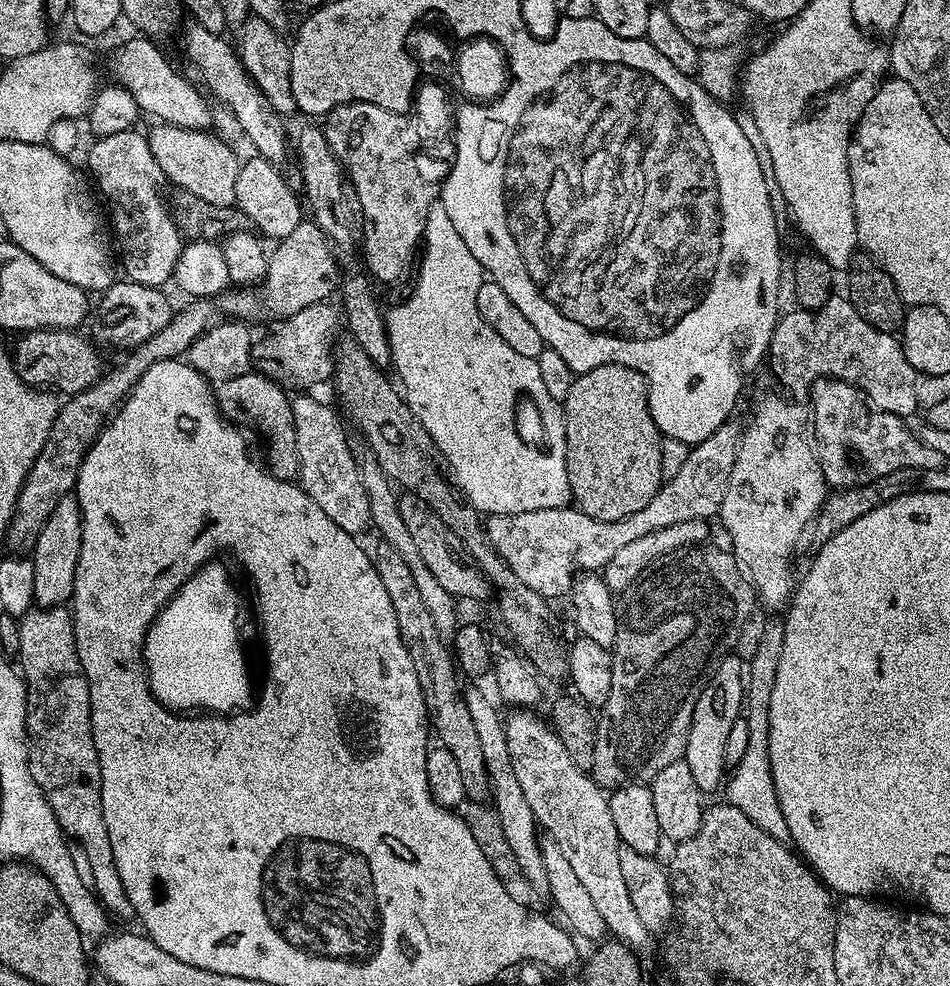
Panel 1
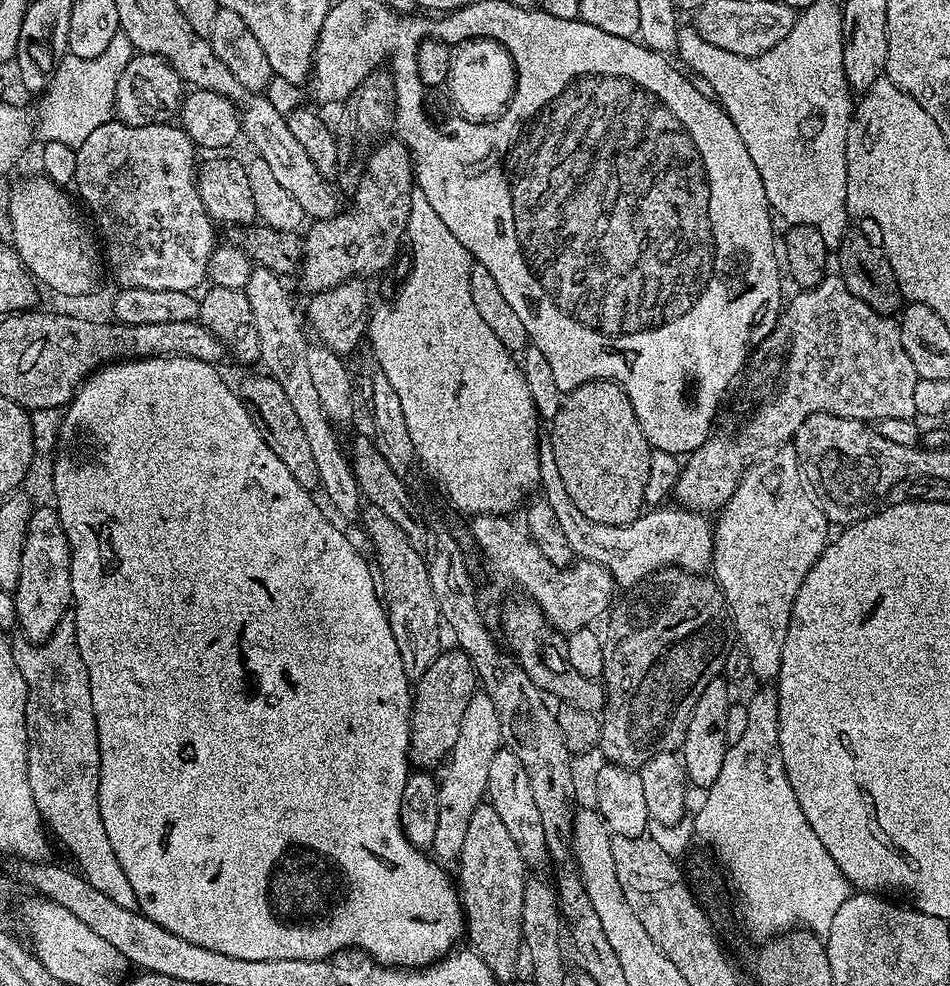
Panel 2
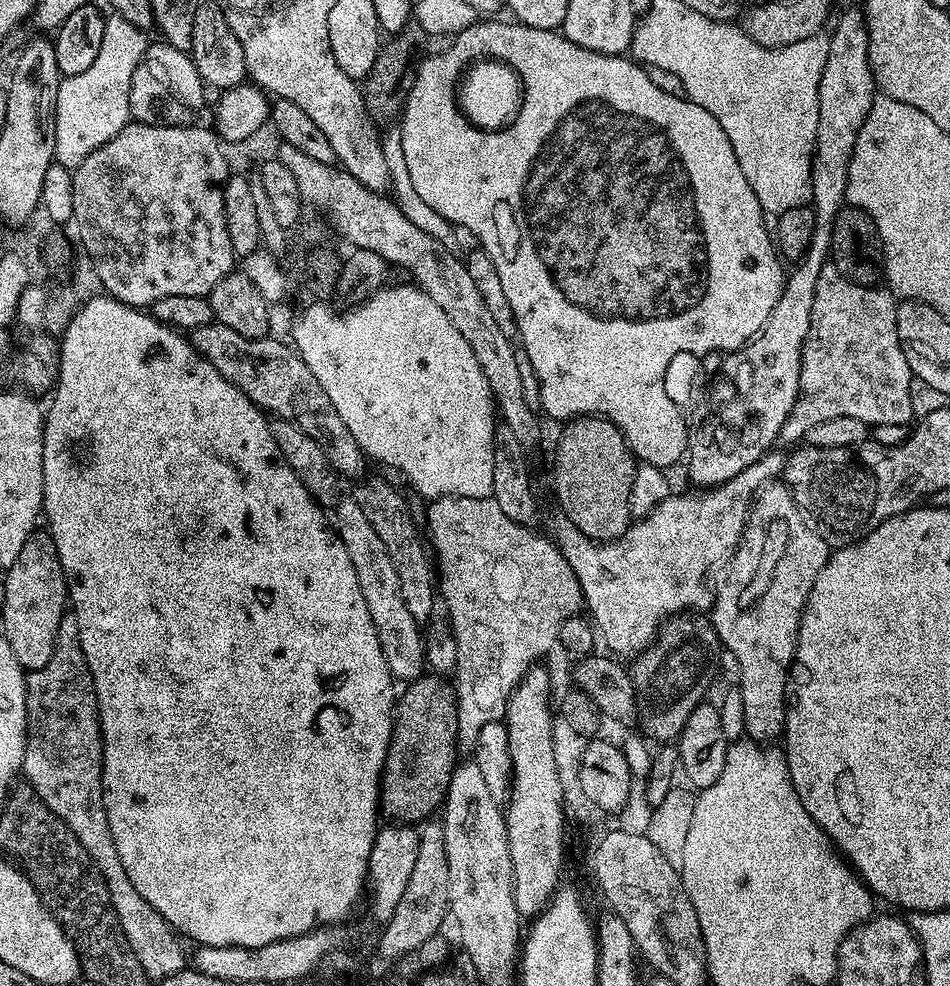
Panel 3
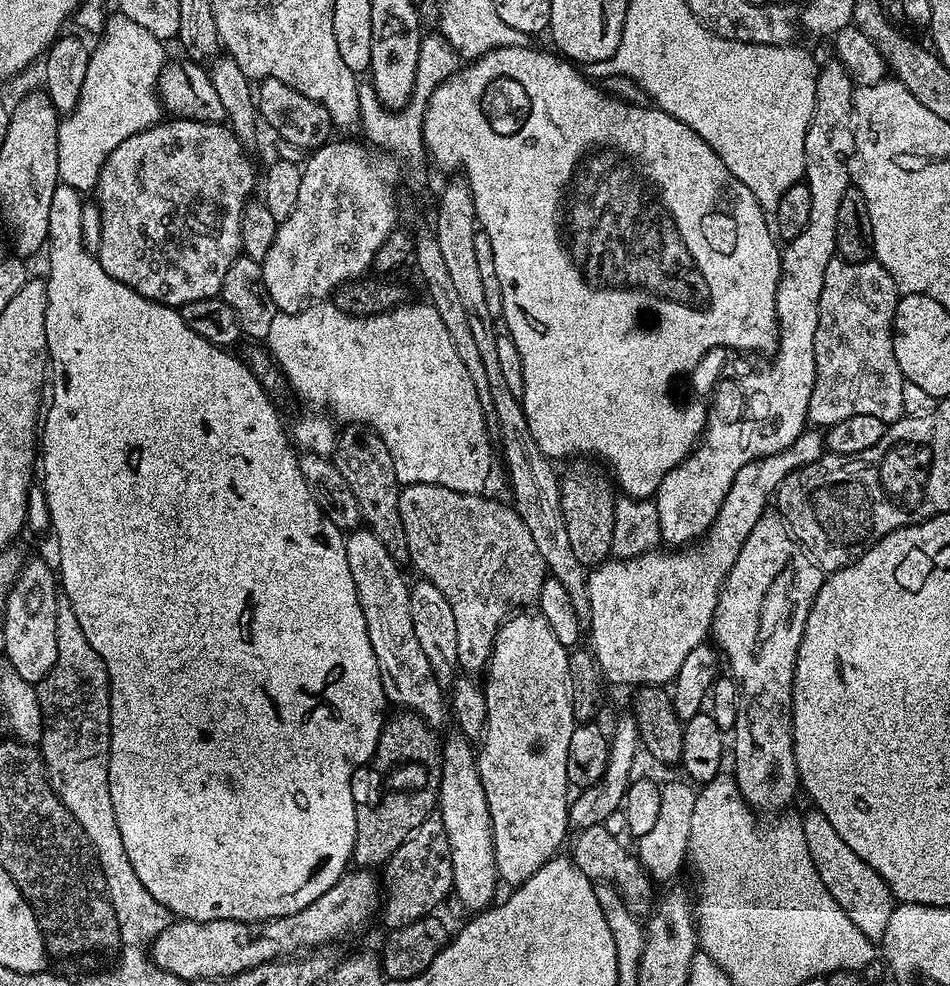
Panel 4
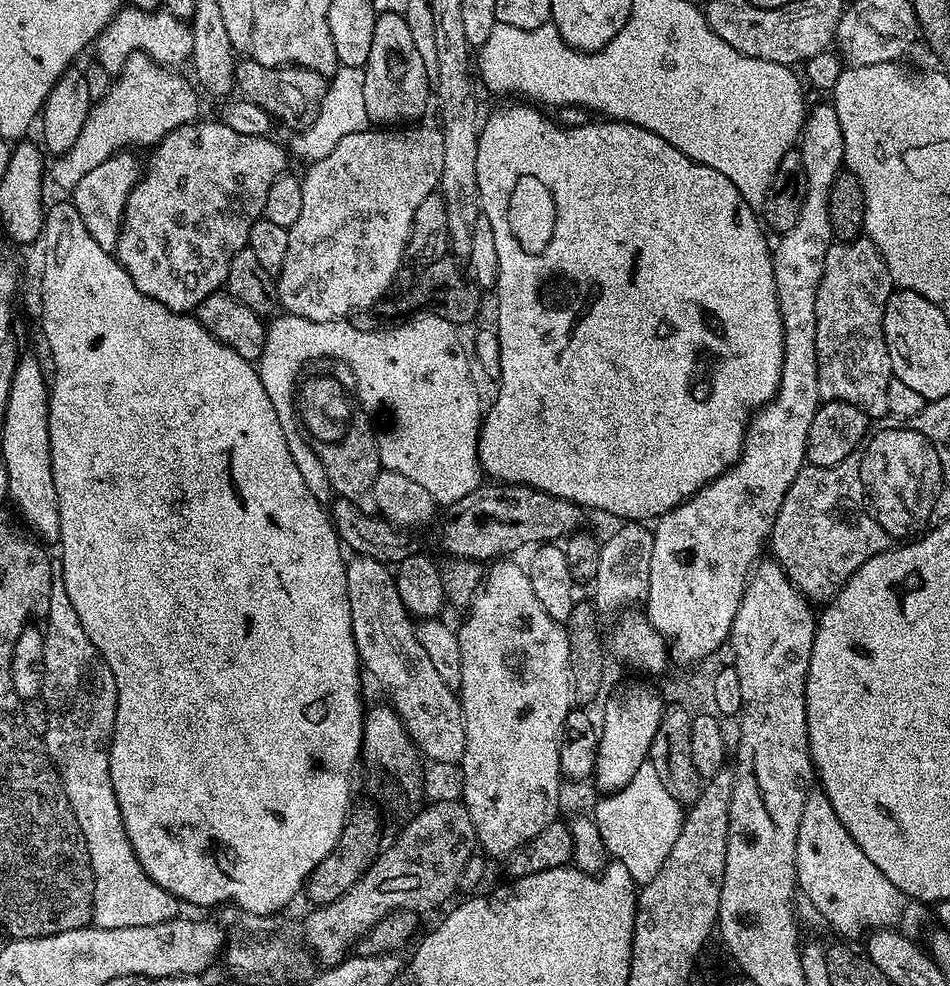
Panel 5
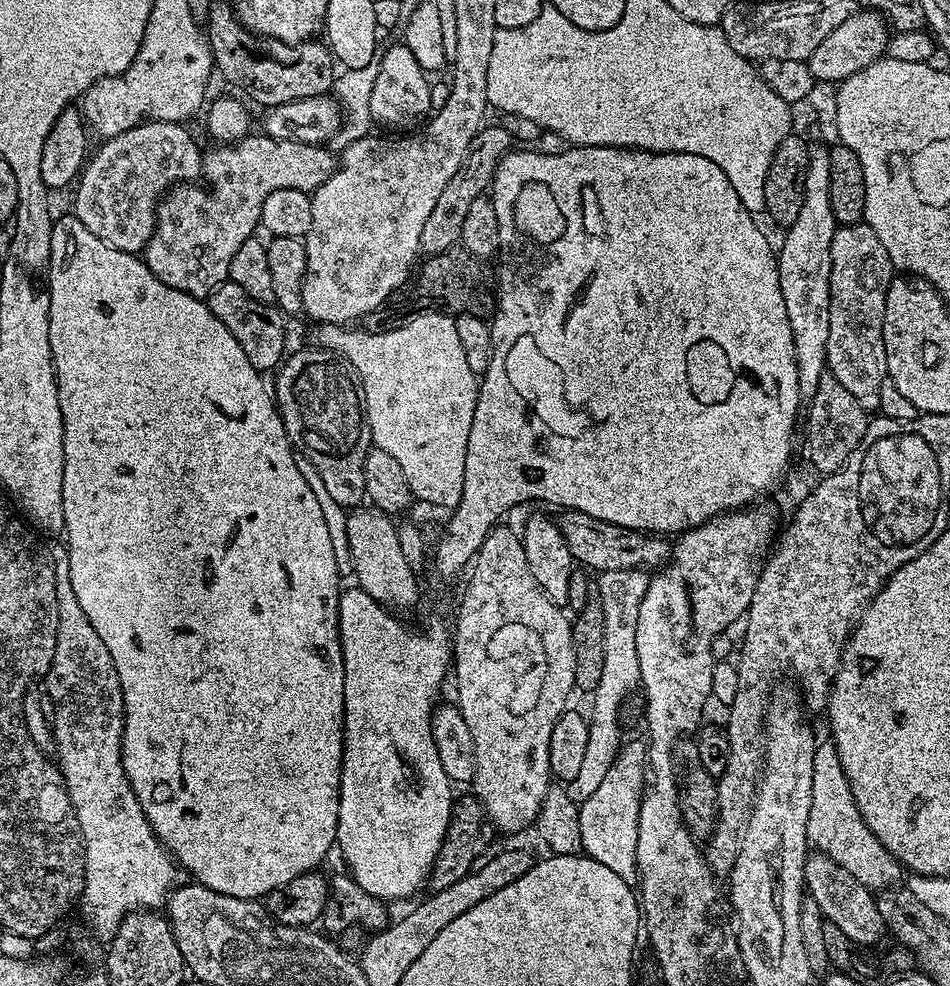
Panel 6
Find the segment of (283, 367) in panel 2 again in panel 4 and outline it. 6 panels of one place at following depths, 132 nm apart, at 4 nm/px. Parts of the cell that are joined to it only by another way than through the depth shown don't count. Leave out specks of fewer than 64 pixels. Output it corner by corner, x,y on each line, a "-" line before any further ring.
353,530
344,537
344,545
346,546
346,563
350,566
350,574
354,577
354,590
358,590
358,606
362,606
362,618
366,618
366,634
370,634
370,650
374,650
374,658
378,660
378,674
382,682
382,690
384,691
385,701
389,705
397,704
397,709
407,710
416,713
422,717
433,730
439,729
439,724
449,719
450,709
446,703
446,694
442,686
434,678
434,670
430,670
430,661
426,659
426,654
422,654
422,646
418,646
418,637
414,635
414,622
410,622
410,598
408,590
409,581
404,581
404,576
399,572
398,561
391,556
386,550
386,546
382,546
382,542
378,542
378,538
374,538
374,534
367,530

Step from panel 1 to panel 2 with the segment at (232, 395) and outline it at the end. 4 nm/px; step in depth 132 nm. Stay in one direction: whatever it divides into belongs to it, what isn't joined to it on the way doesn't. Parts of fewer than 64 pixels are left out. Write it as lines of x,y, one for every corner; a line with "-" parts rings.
267,374
260,376
248,376
241,384
238,384
238,395
248,408
248,413
252,416
252,421
258,426
266,446
278,454
278,459
286,465
286,470
298,478
298,482
309,490
320,488
320,478
318,476
318,465
314,462
314,453
310,450
310,442
306,438
305,431
302,430
302,422
298,422
298,414
294,414
294,409
286,399
286,393
274,378

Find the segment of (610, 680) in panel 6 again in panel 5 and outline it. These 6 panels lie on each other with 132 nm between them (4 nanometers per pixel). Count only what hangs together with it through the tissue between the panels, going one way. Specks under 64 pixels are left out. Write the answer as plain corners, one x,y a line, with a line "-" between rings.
624,522
620,529
600,546
598,574
594,581
596,596
594,603
601,613
614,612
626,604
643,597
648,590
650,578
650,554
654,554
652,528
640,522

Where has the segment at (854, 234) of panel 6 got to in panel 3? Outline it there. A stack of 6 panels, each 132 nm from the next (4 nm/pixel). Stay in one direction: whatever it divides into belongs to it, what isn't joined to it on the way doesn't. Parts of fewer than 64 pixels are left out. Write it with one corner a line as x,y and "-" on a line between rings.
835,264
822,266
810,330
802,346
798,398
780,431
781,445
799,445
818,422
830,422
830,418
858,418
869,426
908,424
913,419
910,382
914,377
898,342
897,303
887,287
855,284

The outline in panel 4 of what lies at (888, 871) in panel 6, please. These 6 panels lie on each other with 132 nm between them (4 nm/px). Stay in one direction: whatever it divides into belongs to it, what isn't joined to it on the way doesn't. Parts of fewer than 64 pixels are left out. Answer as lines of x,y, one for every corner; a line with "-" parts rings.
815,810
803,813
802,830
806,834
806,846
810,846
810,858
814,858
814,866
818,870
822,882
826,882
826,890
830,890
830,894
834,894
838,906
842,906
842,910
846,910
846,914
850,914
850,920
854,922
854,926
858,926
858,930
862,930
862,934
866,934
873,942
880,942
883,938
883,931
889,925
890,914
894,907
894,897
888,888
888,883
877,874
874,866
862,862
862,858
858,858
858,854
854,854
854,850
850,850
850,846
846,846
846,842
842,842
838,830
834,830
834,826
830,826
826,814

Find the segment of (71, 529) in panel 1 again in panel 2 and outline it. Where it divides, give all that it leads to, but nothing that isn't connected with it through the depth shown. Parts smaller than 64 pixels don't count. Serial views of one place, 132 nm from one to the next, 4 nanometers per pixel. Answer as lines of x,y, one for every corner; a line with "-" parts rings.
33,507
30,526
26,526
26,546
22,546
22,570
18,570
18,586
14,593
18,632
23,639
43,644
54,634
61,618
69,615
73,607
71,565
70,542
55,507

